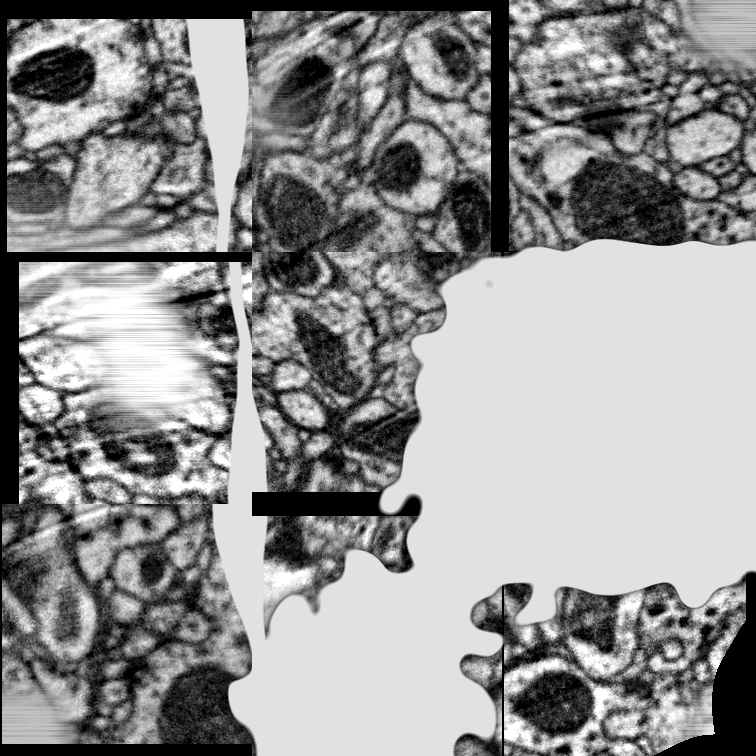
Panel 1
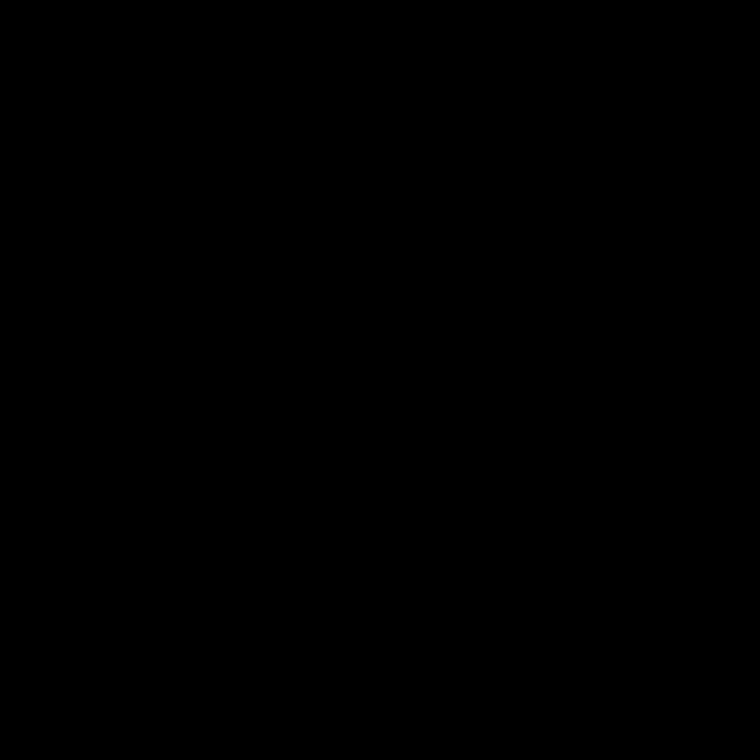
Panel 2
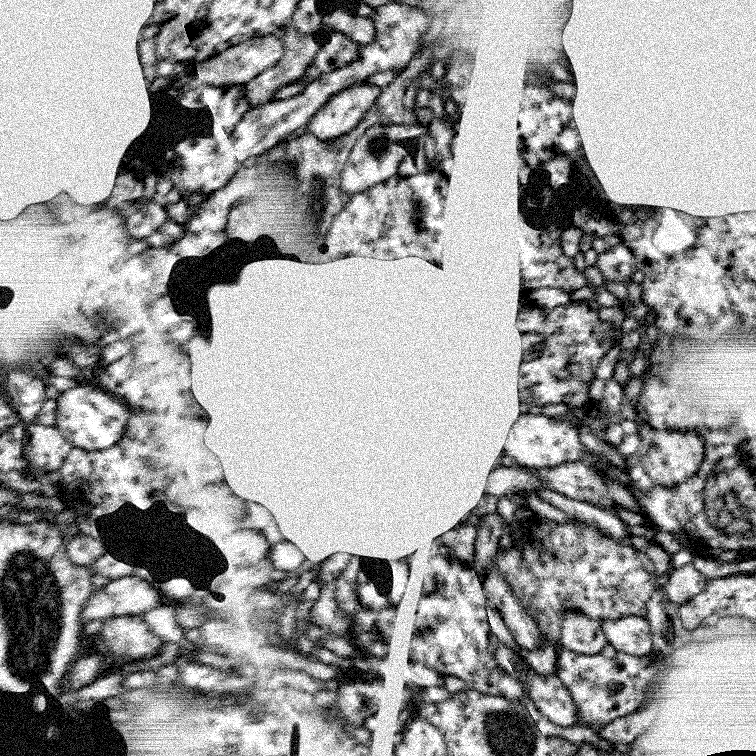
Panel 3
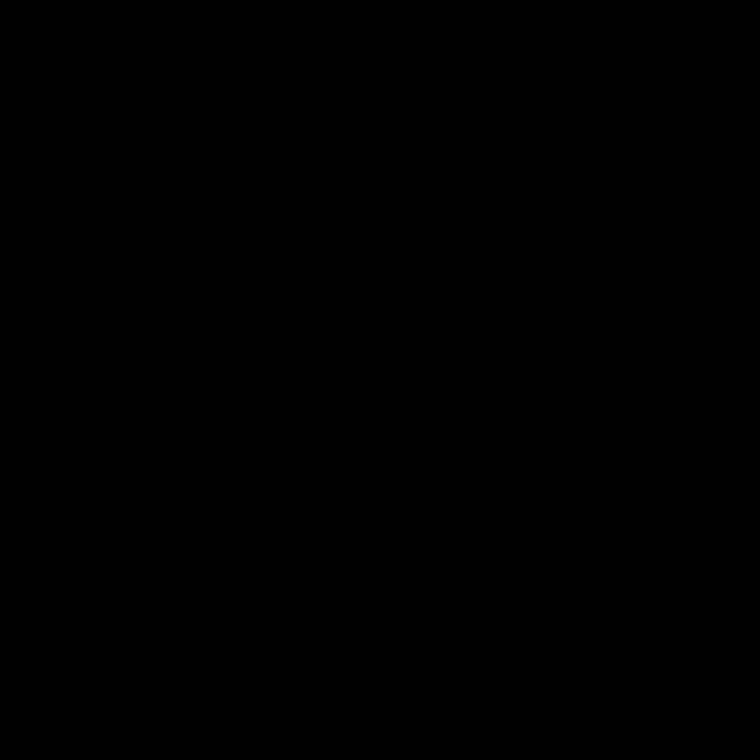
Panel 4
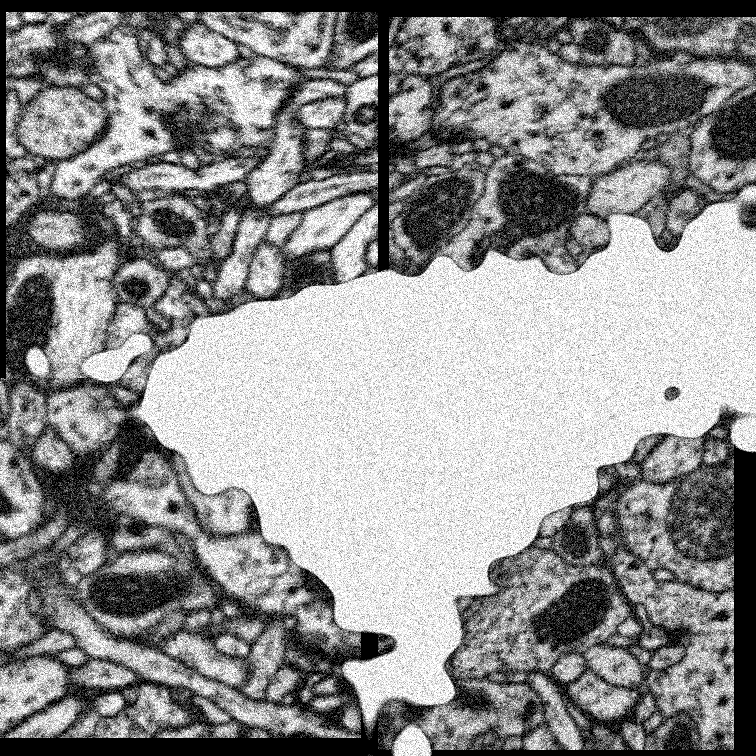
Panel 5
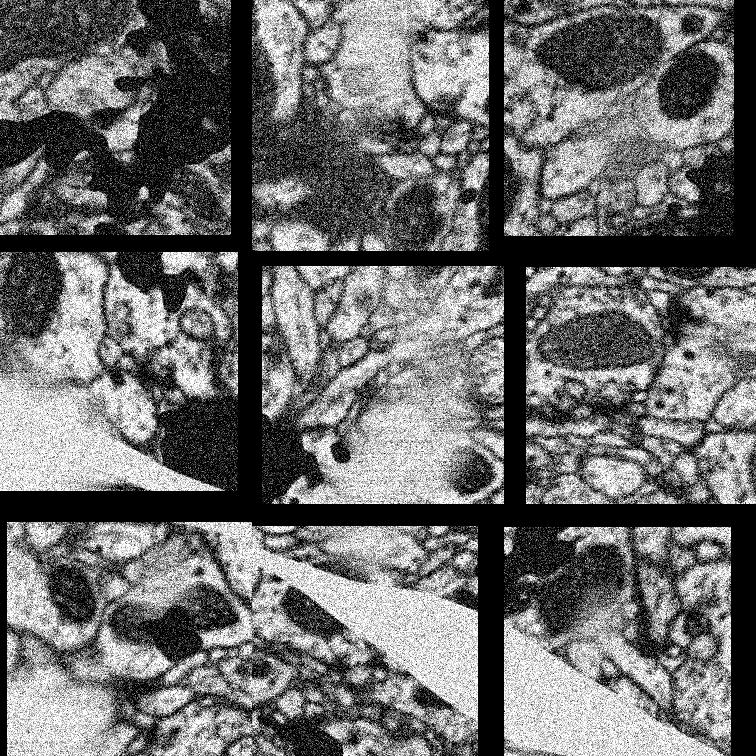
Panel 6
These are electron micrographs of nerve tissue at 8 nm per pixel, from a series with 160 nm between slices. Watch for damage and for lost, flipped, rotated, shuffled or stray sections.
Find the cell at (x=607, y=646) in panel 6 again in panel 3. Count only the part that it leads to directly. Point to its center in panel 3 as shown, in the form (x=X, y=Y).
(x=632, y=635)

